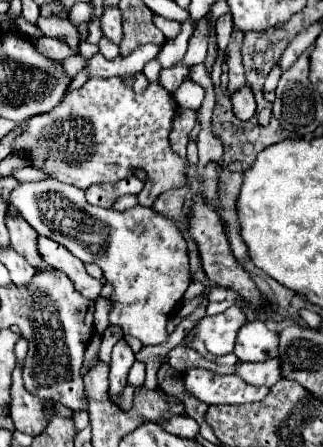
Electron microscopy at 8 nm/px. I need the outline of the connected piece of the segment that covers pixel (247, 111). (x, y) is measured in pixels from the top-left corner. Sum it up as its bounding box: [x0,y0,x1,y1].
[231,85,257,121]

